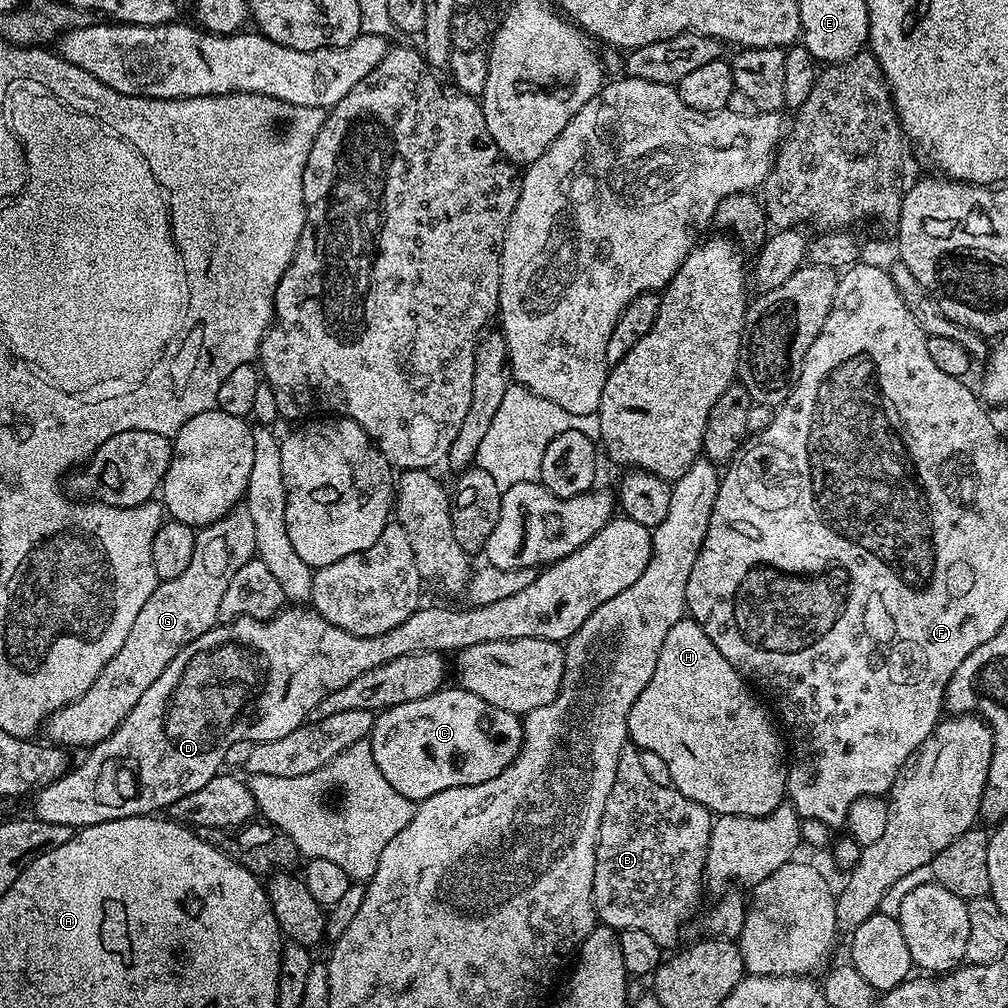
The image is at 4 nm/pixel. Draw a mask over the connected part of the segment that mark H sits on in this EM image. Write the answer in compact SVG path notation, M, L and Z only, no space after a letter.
M685 616L678 622L674 622L674 626L670 626L670 634L666 634L666 642L662 642L662 650L658 654L658 666L654 666L654 674L650 678L650 682L646 682L646 690L642 690L642 694L638 694L638 698L630 710L628 739L637 748L653 752L658 754L658 758L663 758L666 761L666 767L670 770L671 787L677 788L687 800L693 800L706 806L709 812L716 816L769 816L785 801L787 795L786 746L785 743L783 746L782 738L770 716L770 714L772 715L771 709L768 710L760 704L755 695L757 696L757 693L750 687L749 681L741 676L733 664L726 662L726 658L722 658L722 650L718 650L718 646L714 646L714 642L710 642L710 638L706 638L706 630L702 630L702 626L698 626L696 620Z

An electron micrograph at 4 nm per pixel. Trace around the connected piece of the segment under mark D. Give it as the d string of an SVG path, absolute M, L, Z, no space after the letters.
M620 514L609 520L606 526L602 526L602 530L598 530L598 534L594 534L594 538L590 538L590 542L578 546L578 550L574 550L574 554L566 554L566 558L557 560L556 563L549 564L543 570L537 571L534 582L530 582L530 586L526 586L526 590L521 590L520 593L514 594L510 598L501 598L498 602L490 602L486 606L464 606L464 609L421 606L417 608L414 614L410 614L410 618L406 618L406 622L394 626L394 630L386 630L386 634L355 636L330 622L326 622L326 618L322 618L322 614L318 614L315 608L311 606L288 606L269 620L251 620L244 616L241 620L217 623L215 628L211 628L206 634L194 638L194 642L186 645L172 659L170 666L166 666L166 670L162 670L162 674L158 674L158 682L154 682L154 686L150 686L150 690L146 690L146 694L142 694L142 698L138 698L138 706L134 706L134 710L130 710L130 714L126 714L126 718L118 726L118 730L114 730L114 734L106 737L101 744L92 745L90 751L85 755L89 756L81 762L80 768L69 767L68 773L62 778L58 778L58 782L50 782L50 786L41 788L35 793L34 799L36 801L32 804L31 815L42 822L55 822L58 826L70 826L74 830L79 830L107 820L163 813L160 812L163 808L164 811L171 809L172 805L178 803L182 798L186 798L186 794L194 794L194 790L202 790L202 786L206 786L206 782L210 782L210 778L217 776L225 767L224 755L226 750L230 750L230 746L234 746L234 742L248 740L253 745L270 742L274 738L286 738L286 734L290 734L290 730L298 730L298 726L306 723L310 710L314 710L314 706L318 706L318 702L322 702L322 698L326 698L326 694L334 694L334 690L342 690L342 686L350 686L350 682L354 682L354 678L366 674L366 670L374 670L374 666L382 666L394 658L402 658L406 654L418 654L419 652L455 654L461 648L478 646L482 642L498 642L499 640L513 640L514 638L542 638L543 640L566 642L579 630L582 622L586 622L586 618L590 618L590 614L594 614L594 610L598 610L598 606L602 606L602 602L610 602L610 598L615 598L617 594L622 594L622 590L634 586L634 582L638 582L638 578L642 578L642 570L646 570L651 557L652 534L650 529L642 526L642 522L634 522L628 516Z

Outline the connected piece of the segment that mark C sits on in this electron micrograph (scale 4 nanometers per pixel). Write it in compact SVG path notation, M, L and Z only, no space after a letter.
M445 686L440 691L430 694L426 698L418 698L414 702L402 702L401 704L394 705L393 708L385 708L382 712L383 716L384 756L382 752L382 767L384 777L386 778L386 782L390 782L390 786L394 786L394 790L398 790L398 794L402 794L405 798L413 802L430 798L442 790L474 786L482 782L490 782L490 778L498 778L498 774L502 774L502 770L506 770L506 766L510 766L514 762L514 758L520 753L520 747L524 741L524 725L517 713L510 710L498 710L498 706L490 706L490 702L486 702L482 698L470 694L466 689L459 686Z

